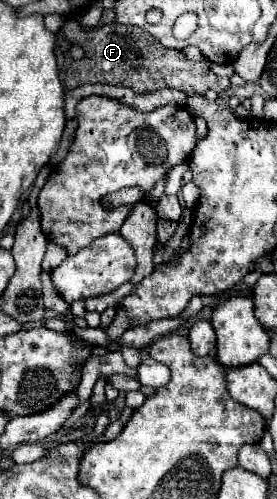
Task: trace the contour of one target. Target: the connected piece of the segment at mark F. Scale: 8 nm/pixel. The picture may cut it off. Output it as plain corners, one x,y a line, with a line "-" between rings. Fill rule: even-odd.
102,25
92,31
74,29
72,35
68,35
72,43
80,43
84,49
84,57
80,61
70,61
64,73
64,87
74,89
82,83
104,83
104,85
118,85
128,87
134,93
152,93
162,87
180,89
186,95
202,95
208,89
214,89
218,95
224,95
230,89
228,77
218,77
212,73
210,63
194,63
188,61
180,51
166,49
148,33
144,33
138,27
130,25

